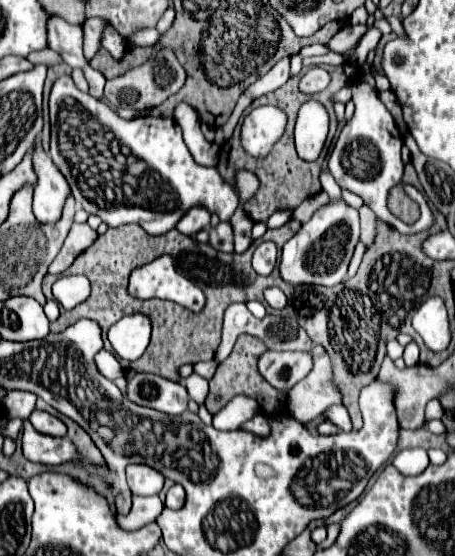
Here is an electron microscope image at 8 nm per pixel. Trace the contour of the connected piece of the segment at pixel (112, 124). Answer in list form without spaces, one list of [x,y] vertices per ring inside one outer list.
[[[63,75],[53,83],[49,95],[49,117],[51,117],[51,159],[57,169],[63,173],[71,187],[75,201],[91,215],[97,215],[109,227],[119,227],[125,223],[141,225],[149,235],[167,233],[175,227],[175,221],[199,201],[207,205],[211,213],[219,213],[221,221],[229,221],[235,209],[239,207],[239,195],[231,185],[219,177],[215,167],[197,165],[183,141],[181,127],[175,119],[167,117],[137,117],[125,121],[115,115],[115,111],[103,101],[83,93],[75,87],[71,75]]]

